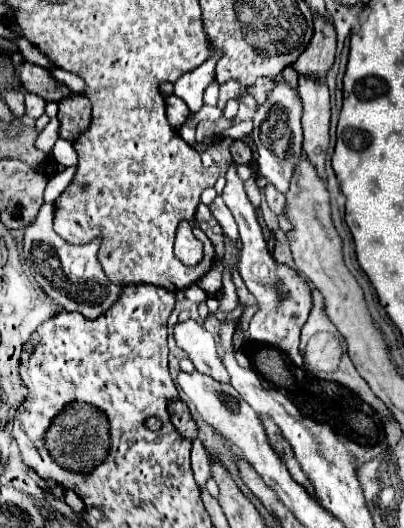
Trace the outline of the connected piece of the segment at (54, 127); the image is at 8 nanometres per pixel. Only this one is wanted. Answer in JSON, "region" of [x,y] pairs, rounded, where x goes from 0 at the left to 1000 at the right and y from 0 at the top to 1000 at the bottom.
{"region":[[[129,223],[129,227],[119,231],[119,239],[94,254],[84,277],[89,277],[94,284],[104,284],[109,292],[124,292],[134,269],[144,265],[144,239],[149,239],[149,235],[144,235],[144,223]]]}

